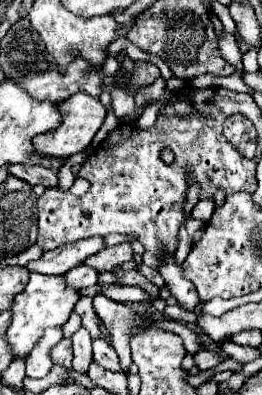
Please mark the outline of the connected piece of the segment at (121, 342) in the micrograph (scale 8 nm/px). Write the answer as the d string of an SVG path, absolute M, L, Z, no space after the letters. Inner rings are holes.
M97 294L93 298L93 306L99 314L99 318L105 322L105 326L111 332L113 338L113 348L119 352L119 360L121 360L121 372L129 370L131 366L131 350L129 350L129 328L135 324L143 324L141 318L131 312L131 308L127 304L115 302L103 294Z

